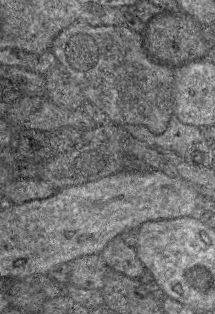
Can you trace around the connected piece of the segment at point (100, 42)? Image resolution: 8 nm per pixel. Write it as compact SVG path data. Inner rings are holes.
M78 20L55 37L50 51L79 86L86 101L101 109L110 123L118 126L143 125L156 135L166 130L173 115L174 69L153 61L144 48L142 33L135 32L124 24L93 27Z

